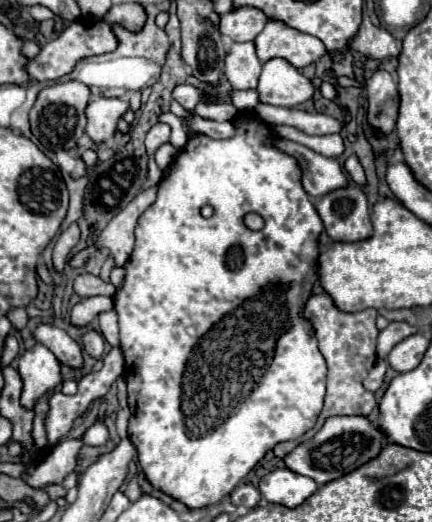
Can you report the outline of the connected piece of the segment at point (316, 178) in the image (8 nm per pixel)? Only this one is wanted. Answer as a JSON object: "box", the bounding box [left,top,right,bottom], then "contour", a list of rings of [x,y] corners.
{"box":[277,139,349,197],"contour":[[[289,139],[277,141],[277,147],[289,155],[299,157],[301,169],[303,169],[303,189],[311,197],[323,197],[329,191],[349,185],[347,173],[343,171],[343,167],[339,165],[337,159],[323,157],[323,155],[319,155],[295,141],[289,141]]]}

